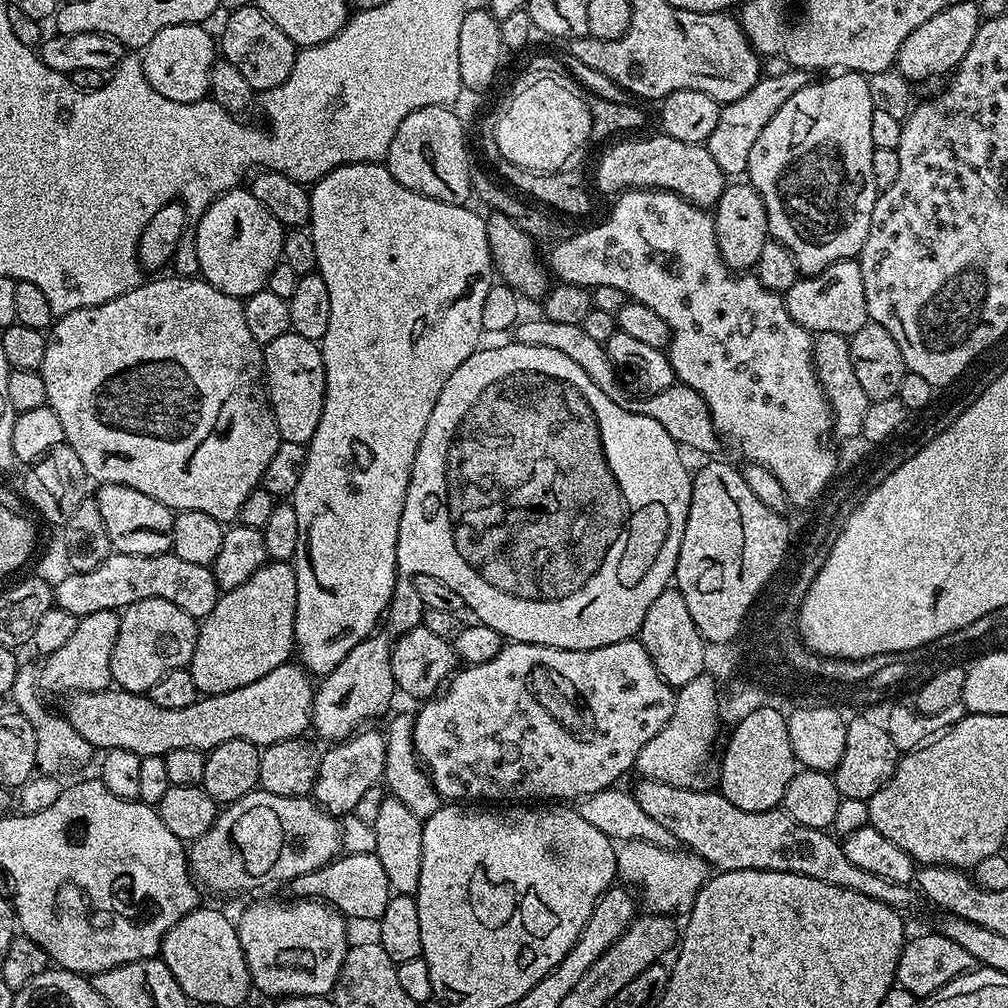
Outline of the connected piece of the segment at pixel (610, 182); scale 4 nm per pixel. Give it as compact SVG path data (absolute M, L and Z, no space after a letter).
M663 134L648 136L645 140L624 138L613 143L608 153L596 164L596 188L609 198L625 190L659 190L672 192L696 208L715 209L726 183L723 170L714 162L704 144L678 142Z

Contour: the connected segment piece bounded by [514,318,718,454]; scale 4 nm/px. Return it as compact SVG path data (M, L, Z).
M524 318L517 323L514 335L516 335L514 336L515 343L518 344L547 346L550 350L562 350L562 354L566 354L566 358L571 358L572 361L578 362L578 366L582 366L582 370L586 370L586 374L590 374L590 382L594 382L594 386L598 386L598 390L602 390L602 394L606 394L606 398L610 398L610 402L618 402L618 406L622 406L622 410L630 410L634 414L642 414L646 418L654 418L654 422L658 422L658 426L662 426L662 430L666 430L666 434L670 434L670 438L674 438L677 444L685 444L691 448L703 448L705 453L708 454L715 453L712 451L716 448L718 431L715 424L712 423L711 416L708 415L708 403L692 388L677 382L661 392L630 394L629 389L618 379L612 363L609 362L605 345L594 342L594 338L590 338L590 334L586 334L586 330L579 324L550 322L543 318L537 318L537 320Z

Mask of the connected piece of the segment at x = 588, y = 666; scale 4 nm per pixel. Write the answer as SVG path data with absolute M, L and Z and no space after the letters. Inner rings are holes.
M636 638L590 650L566 650L545 644L508 642L501 647L499 656L490 660L481 660L473 665L473 668L461 667L451 677L447 687L435 698L427 701L421 707L424 709L420 713L418 711L415 713L412 725L412 746L416 750L417 757L422 761L433 788L448 802L476 802L479 801L476 800L479 796L484 802L572 802L568 800L576 802L604 788L613 787L619 781L616 779L628 767L630 769L633 767L636 755L642 750L642 746L650 742L650 738L654 738L654 734L658 734L658 730L666 726L670 714L674 714L676 705L676 692L672 685L667 684L660 677L650 654Z

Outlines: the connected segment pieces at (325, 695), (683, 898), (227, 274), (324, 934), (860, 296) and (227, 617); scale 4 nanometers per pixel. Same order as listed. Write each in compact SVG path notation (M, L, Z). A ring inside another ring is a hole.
M396 570L394 594L381 626L358 646L354 646L350 654L319 681L320 686L318 684L313 693L310 724L313 731L316 730L327 742L346 740L362 726L362 722L382 715L396 695L392 648L410 630L421 627L425 611L422 598L414 587L413 577L413 572Z
M629 840L619 845L616 854L616 875L625 885L633 884L638 891L644 892L644 900L656 914L687 914L692 911L696 895L710 879L710 866L691 850L675 852L663 848L663 843L650 840Z
M247 187L223 192L209 208L199 213L196 224L196 257L199 275L218 290L237 298L247 298L256 292L265 291L270 270L281 263L284 255L283 224L254 198Z
M297 899L292 904L275 904L260 900L252 904L240 920L235 921L238 942L251 974L251 987L264 996L328 996L336 985L336 978L344 956L350 947L345 917L319 899Z
M856 258L839 260L826 270L797 278L794 286L790 286L790 290L783 293L783 298L790 318L794 318L794 322L798 322L798 326L802 326L806 331L813 334L833 332L851 338L855 332L862 330L864 324L869 323L866 290L862 286L862 270L860 269L859 259Z
M283 560L263 564L261 568L254 570L254 574L250 574L250 578L246 578L246 582L242 582L242 586L227 589L217 600L214 610L210 610L210 614L198 624L190 665L197 693L205 696L226 694L230 690L238 690L238 686L250 686L250 682L258 682L258 678L270 674L270 670L274 670L279 664L289 663L295 613L296 569Z

